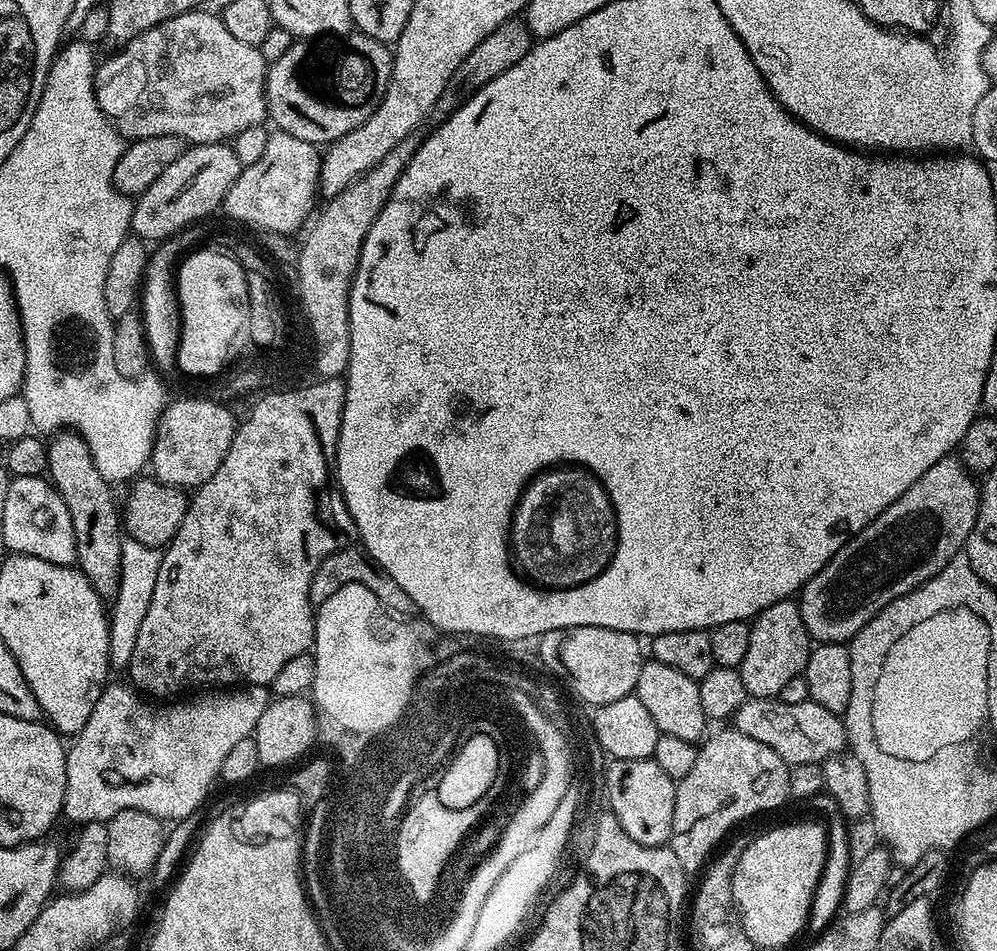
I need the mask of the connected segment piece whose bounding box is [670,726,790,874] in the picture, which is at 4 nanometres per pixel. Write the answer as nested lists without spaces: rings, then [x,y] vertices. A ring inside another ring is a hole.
[[[728,726],[725,732],[710,736],[699,745],[694,770],[690,770],[690,774],[686,774],[686,778],[679,780],[676,786],[670,847],[685,874],[699,873],[713,855],[712,847],[720,839],[723,841],[735,824],[759,812],[780,808],[784,800],[789,799],[790,766],[782,757],[774,754],[770,746],[755,738],[746,738],[746,734],[737,732],[732,726]]]

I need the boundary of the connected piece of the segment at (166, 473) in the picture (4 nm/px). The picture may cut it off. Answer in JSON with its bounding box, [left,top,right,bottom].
[150,396,238,490]

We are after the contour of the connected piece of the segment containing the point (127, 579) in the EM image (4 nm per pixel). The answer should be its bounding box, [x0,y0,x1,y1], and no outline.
[108,538,162,669]

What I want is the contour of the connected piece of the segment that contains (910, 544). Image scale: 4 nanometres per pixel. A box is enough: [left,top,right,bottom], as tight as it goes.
[798,455,980,644]

